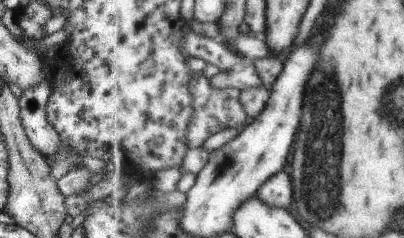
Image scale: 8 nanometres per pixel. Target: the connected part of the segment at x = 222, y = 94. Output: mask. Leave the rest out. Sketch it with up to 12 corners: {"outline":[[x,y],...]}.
{"outline":[[202,74],[189,84],[189,148],[250,121],[239,91]]}

